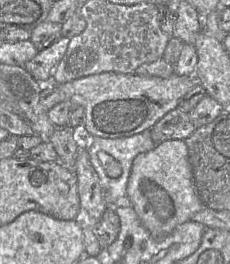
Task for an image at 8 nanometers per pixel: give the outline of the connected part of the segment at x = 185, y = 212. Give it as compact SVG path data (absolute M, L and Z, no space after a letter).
M167 140L157 144L148 152L138 154L133 160L127 184L127 195L142 224L154 237L164 237L180 224L190 221L192 216L204 206L195 187L185 141Z

